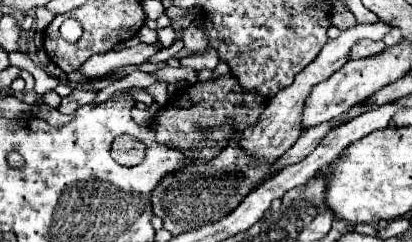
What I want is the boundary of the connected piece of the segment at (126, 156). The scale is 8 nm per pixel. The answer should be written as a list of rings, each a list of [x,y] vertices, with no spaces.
[[[119,137],[119,139],[113,141],[111,157],[125,167],[133,167],[133,165],[143,161],[145,145],[139,143],[137,139],[133,139],[133,137]]]

